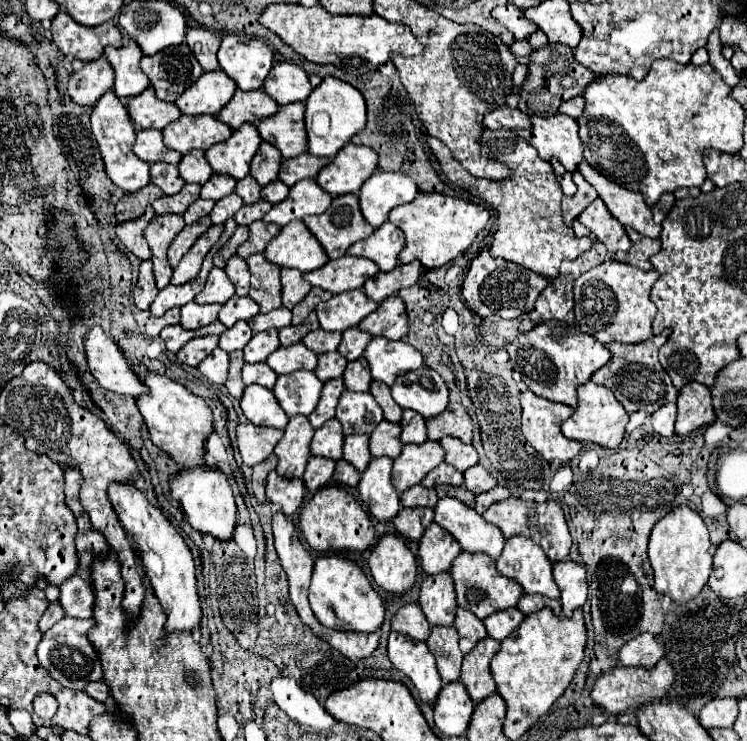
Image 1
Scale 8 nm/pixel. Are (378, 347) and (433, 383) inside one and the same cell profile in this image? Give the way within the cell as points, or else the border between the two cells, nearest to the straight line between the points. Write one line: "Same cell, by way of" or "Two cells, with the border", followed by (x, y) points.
Two cells, with the border (390, 387), (395, 383), (397, 376), (403, 375), (405, 372), (418, 370), (424, 365)

